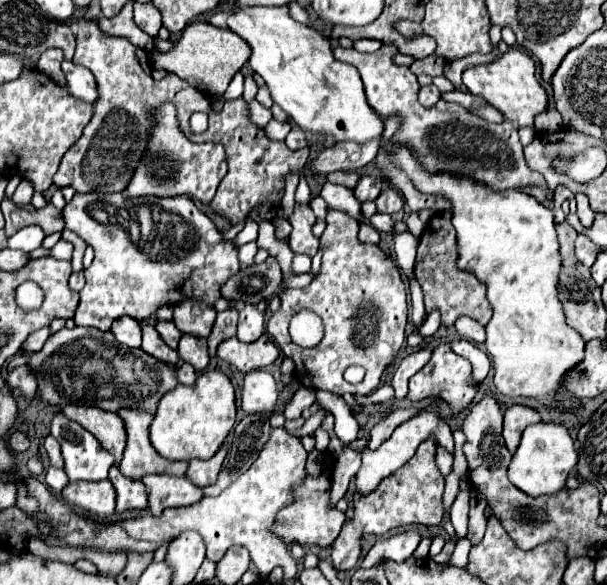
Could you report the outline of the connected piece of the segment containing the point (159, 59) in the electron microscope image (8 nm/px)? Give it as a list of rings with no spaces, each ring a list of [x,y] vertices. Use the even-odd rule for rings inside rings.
[[[192,22],[182,32],[182,38],[174,44],[170,52],[152,54],[154,68],[164,68],[176,76],[180,76],[190,86],[204,90],[206,94],[220,96],[226,92],[232,76],[248,62],[252,50],[246,40],[228,28],[216,28],[208,22]]]

